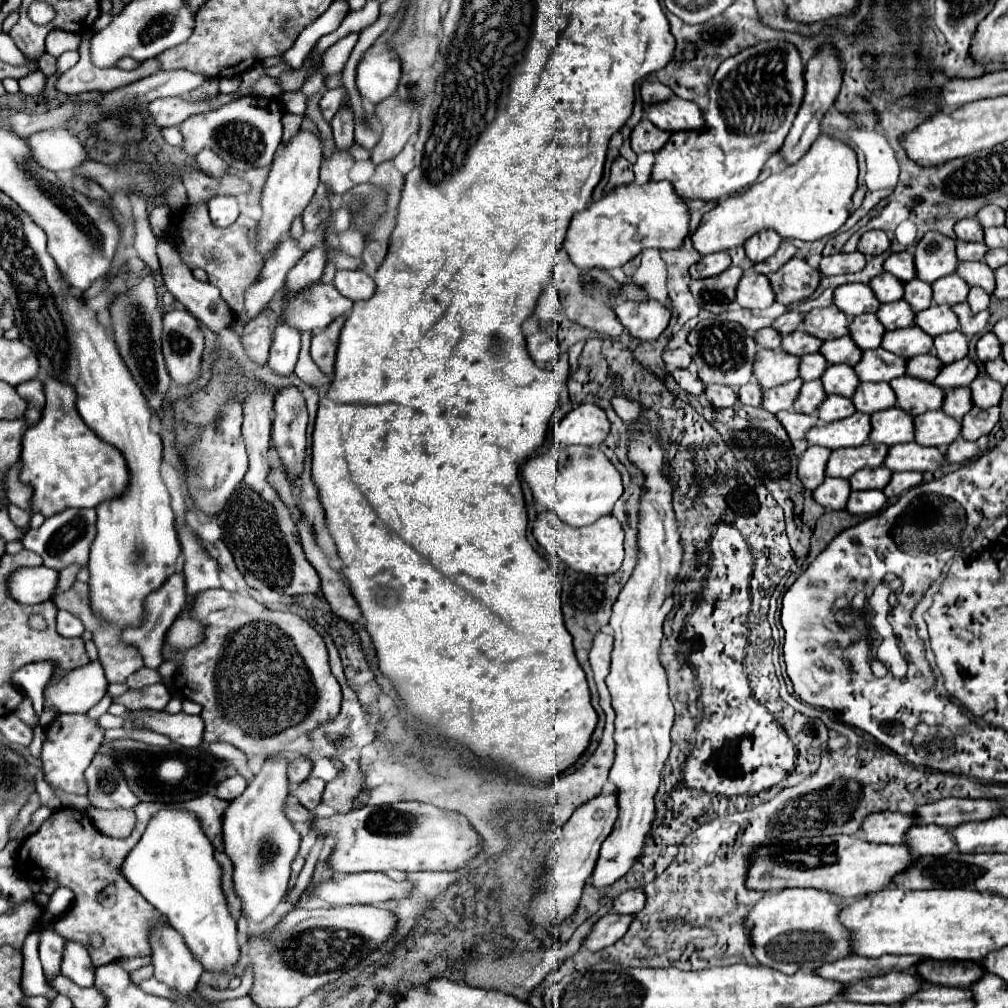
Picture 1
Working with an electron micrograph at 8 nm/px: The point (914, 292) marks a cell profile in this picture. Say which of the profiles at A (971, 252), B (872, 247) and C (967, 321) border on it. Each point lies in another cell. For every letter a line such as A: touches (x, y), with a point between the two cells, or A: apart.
A: apart
B: apart
C: apart

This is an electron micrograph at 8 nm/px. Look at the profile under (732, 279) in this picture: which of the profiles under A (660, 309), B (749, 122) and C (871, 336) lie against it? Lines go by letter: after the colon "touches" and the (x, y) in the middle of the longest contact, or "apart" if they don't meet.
A: apart
B: apart
C: apart

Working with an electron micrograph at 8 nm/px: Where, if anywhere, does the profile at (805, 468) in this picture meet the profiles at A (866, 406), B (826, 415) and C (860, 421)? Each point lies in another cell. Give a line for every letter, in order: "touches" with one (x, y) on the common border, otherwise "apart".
A: apart
B: apart
C: touches (821, 446)

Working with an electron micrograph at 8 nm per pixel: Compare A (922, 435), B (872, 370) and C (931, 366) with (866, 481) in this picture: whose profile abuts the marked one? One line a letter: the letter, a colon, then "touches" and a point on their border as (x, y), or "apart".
A: apart
B: apart
C: apart

